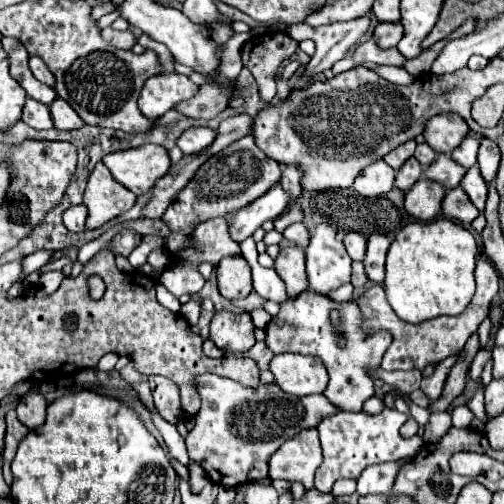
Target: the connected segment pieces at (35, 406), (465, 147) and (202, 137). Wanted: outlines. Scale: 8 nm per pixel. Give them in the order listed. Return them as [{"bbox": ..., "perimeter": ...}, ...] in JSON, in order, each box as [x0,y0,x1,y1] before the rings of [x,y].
[{"bbox":[16,390,48,430],"perimeter":[[[30,390],[20,398],[20,402],[16,406],[18,420],[24,426],[28,426],[30,430],[34,430],[34,428],[42,426],[42,422],[46,420],[46,406],[48,406],[46,398],[38,390]]]},{"bbox":[450,136,480,168],"perimeter":[[[466,136],[466,138],[462,140],[462,144],[460,144],[456,150],[452,150],[450,156],[452,156],[452,160],[458,162],[460,166],[472,168],[472,166],[476,164],[476,152],[478,152],[478,146],[480,146],[480,140],[474,140],[474,138]]]},{"bbox":[178,128,216,154],"perimeter":[[[190,128],[178,138],[178,146],[184,154],[198,154],[208,148],[216,138],[216,132],[210,128]]]}]

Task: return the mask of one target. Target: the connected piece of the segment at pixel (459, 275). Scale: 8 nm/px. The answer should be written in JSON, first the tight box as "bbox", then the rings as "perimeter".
{"bbox":[384,218,476,324],"perimeter":[[[438,218],[432,222],[410,222],[406,224],[394,238],[388,258],[386,258],[386,280],[384,290],[386,298],[396,310],[396,314],[412,324],[436,318],[436,316],[456,316],[460,314],[468,302],[472,300],[476,280],[474,280],[474,264],[476,264],[476,240],[474,236],[458,222],[448,218]]]}

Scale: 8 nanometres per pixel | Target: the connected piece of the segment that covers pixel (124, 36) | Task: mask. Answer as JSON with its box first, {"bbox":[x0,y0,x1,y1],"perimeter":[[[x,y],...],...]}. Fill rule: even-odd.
{"bbox":[102,28,136,50],"perimeter":[[[104,28],[104,30],[102,30],[102,38],[104,38],[106,42],[110,42],[112,46],[120,48],[120,50],[130,50],[130,48],[136,44],[136,38],[132,36],[130,30],[118,32],[118,30],[112,30],[112,28]]]}

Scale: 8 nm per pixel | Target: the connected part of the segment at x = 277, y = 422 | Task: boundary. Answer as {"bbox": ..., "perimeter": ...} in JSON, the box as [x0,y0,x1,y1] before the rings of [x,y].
{"bbox":[186,374,340,488],"perimeter":[[[204,374],[196,382],[202,396],[202,408],[196,414],[196,426],[186,436],[186,448],[192,460],[200,460],[212,482],[228,488],[266,478],[272,452],[300,430],[316,428],[322,418],[340,412],[322,394],[296,398],[284,394],[276,384],[246,388],[216,374]]]}

